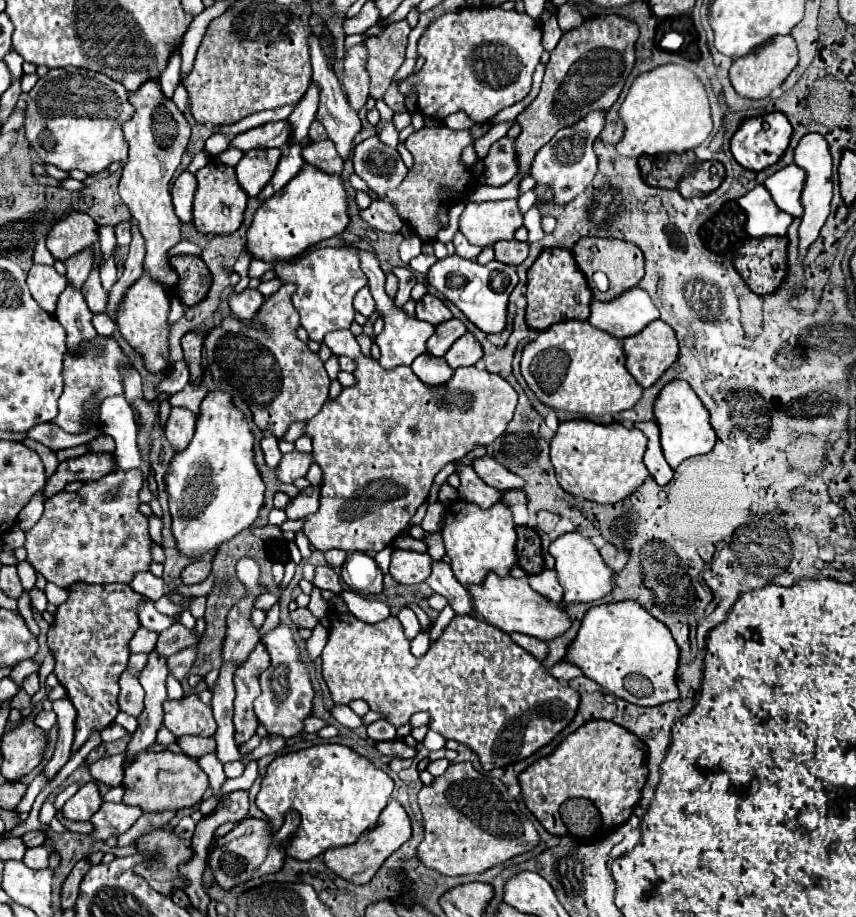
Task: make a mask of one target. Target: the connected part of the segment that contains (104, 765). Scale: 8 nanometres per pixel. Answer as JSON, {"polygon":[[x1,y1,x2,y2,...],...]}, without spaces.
{"polygon":[[116,754,116,756,110,756,110,758,98,760,88,768,90,768,90,774,98,782,104,782,108,786,122,786,122,780,124,780,122,764,124,762,126,762,126,754]]}

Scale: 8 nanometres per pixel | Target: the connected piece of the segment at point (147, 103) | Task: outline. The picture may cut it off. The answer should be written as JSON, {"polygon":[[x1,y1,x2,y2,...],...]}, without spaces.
{"polygon":[[154,80,142,84,138,92,132,92,130,102,136,106,136,112,132,120,128,120,122,128,124,138,130,144,130,152,120,178,120,198,128,206,144,238,144,246,146,246,144,270,152,276,154,282,162,284,164,290,170,292,168,322,174,324,184,316,184,304,178,300,178,296,172,294,172,290,178,284,178,274,170,266,168,252,174,244,180,242,180,220,174,214,174,206,170,198,170,180,176,168,180,166,182,154,186,150,190,138,190,124,178,112,176,104,160,92,160,84]]}

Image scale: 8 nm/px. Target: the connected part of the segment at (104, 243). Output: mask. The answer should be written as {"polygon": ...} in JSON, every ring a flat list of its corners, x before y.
{"polygon":[[106,226,106,228,100,228,100,248,104,252,104,258,102,258,102,264,104,260,112,254,112,250,116,248,116,236,114,236,114,226]]}

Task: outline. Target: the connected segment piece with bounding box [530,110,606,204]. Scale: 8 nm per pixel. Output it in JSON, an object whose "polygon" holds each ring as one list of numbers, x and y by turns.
{"polygon":[[604,110,590,112,582,120,578,120,576,124,558,130,554,134,554,138,542,146,542,150,534,156,534,162,530,166,530,174,538,180,538,186,534,188,538,198,542,198,542,194,548,188,552,188,554,190,552,202,554,204,568,204,580,192,586,190,586,186,594,180,596,166,598,166,598,158,592,150,592,144,598,138,598,134,602,132,604,124,606,124,606,112]]}

